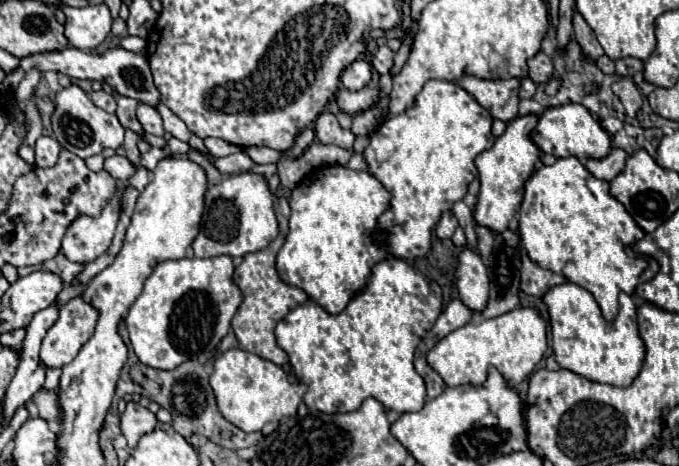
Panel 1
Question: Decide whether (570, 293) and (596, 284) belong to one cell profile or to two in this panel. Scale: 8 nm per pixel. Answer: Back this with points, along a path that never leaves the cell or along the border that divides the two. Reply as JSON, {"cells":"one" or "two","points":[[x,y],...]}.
{"cells":"two","points":[[568,281],[578,284],[581,288],[585,288],[585,290],[593,294],[597,304],[600,306],[603,318],[608,322]]}

